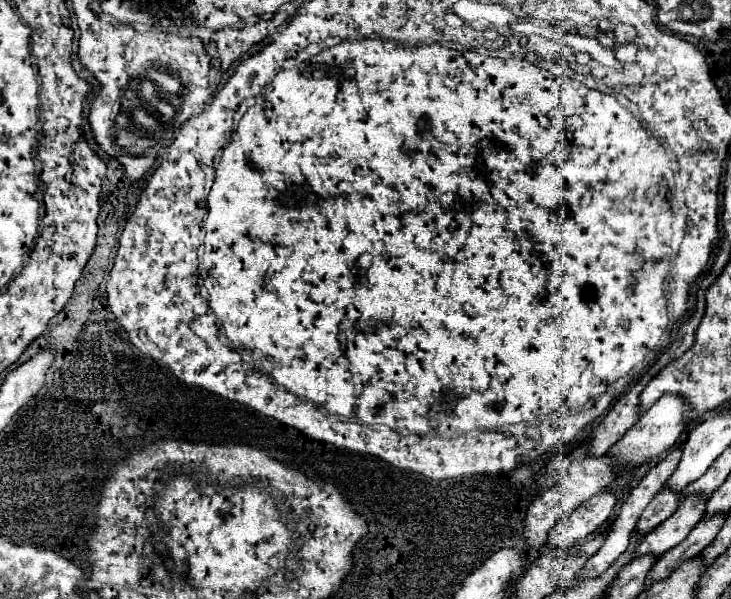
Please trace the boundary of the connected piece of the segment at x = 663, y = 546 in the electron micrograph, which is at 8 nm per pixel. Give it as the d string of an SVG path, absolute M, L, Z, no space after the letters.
M692 495L692 499L684 499L668 521L660 523L644 537L644 541L638 545L634 555L644 555L644 553L664 555L670 547L678 545L688 535L688 531L692 531L692 527L696 527L696 523L702 519L706 511L706 501L708 499L700 495Z

